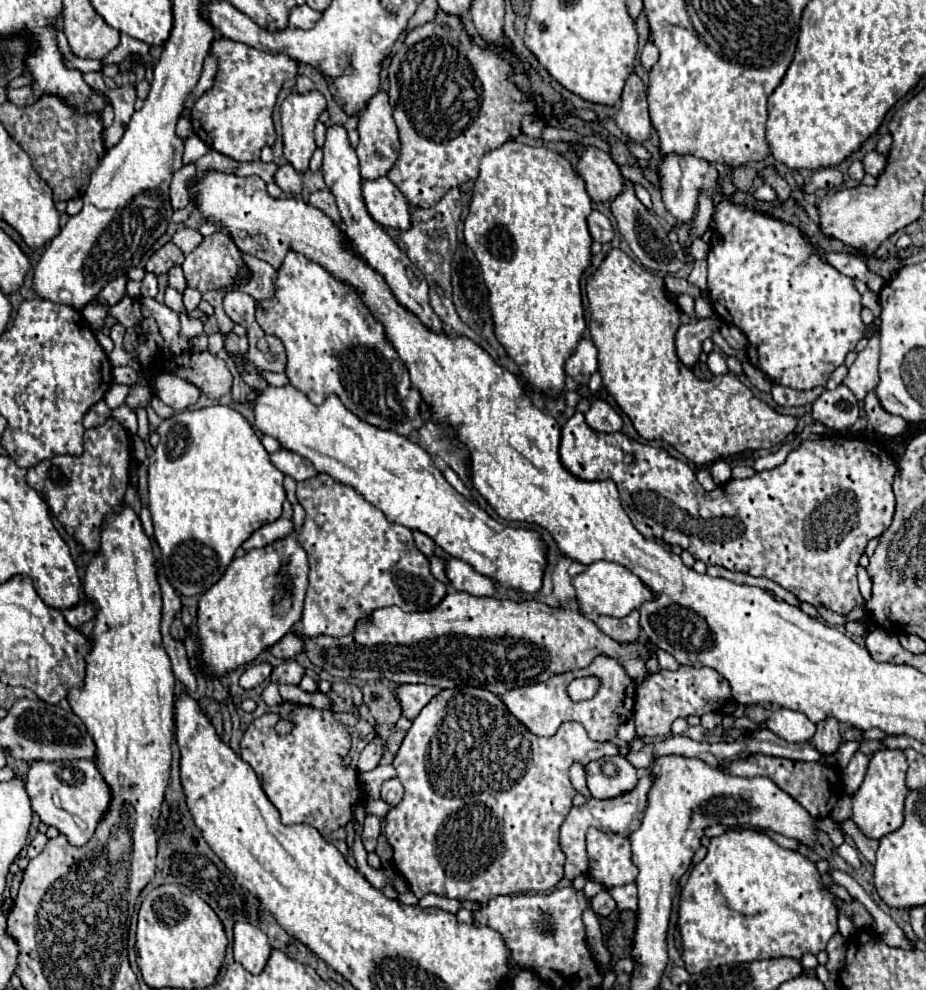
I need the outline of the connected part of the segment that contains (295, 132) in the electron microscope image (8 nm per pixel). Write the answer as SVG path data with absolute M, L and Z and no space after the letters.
M318 90L306 94L294 92L280 106L284 156L298 172L308 170L308 160L316 150L314 126L324 110L326 98Z

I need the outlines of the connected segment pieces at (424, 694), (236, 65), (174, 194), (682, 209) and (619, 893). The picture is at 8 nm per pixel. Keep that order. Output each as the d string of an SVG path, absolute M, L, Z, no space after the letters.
M404 684L396 688L396 696L402 704L404 716L408 716L410 720L414 720L420 710L438 694L440 690L428 684Z
M224 38L214 40L210 50L218 56L218 74L214 86L192 108L192 128L202 142L224 156L238 162L260 160L262 148L272 148L276 142L272 110L282 84L296 76L296 62L284 54L260 52Z
M186 164L174 174L170 184L170 200L174 210L184 208L190 202L190 182L194 180L194 176L196 176L194 164Z
M664 154L664 158L658 164L658 176L660 176L660 192L662 192L662 202L666 210L680 222L686 224L694 218L698 210L698 198L700 192L706 192L708 198L714 198L720 192L720 174L718 170L702 160L696 158L694 154Z
M624 884L608 888L610 896L616 900L618 910L636 910L638 908L638 888L636 884Z

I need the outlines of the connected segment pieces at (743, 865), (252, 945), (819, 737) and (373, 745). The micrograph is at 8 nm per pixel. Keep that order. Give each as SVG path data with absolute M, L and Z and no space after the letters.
M726 830L722 836L716 836L716 838L710 840L706 858L700 864L696 864L694 870L690 872L688 882L684 884L684 888L680 892L676 926L678 926L680 936L682 936L682 946L684 946L682 958L686 962L686 970L690 974L696 974L696 972L702 972L706 968L718 968L718 966L724 966L724 964L772 960L772 958L778 958L778 956L800 960L804 954L818 954L820 950L826 948L828 940L838 932L836 918L838 918L838 908L834 908L834 900L830 900L830 896L826 896L826 892L822 892L822 876L820 876L820 872L818 872L818 868L816 868L816 864L812 860L808 860L806 856L802 856L796 850L786 850L786 848L778 846L764 832L756 832L756 830Z
M248 922L234 924L234 960L250 974L260 974L264 970L270 950L268 938L260 928Z
M828 716L826 720L816 724L816 734L810 740L820 752L824 754L834 754L840 744L840 730L838 730L838 720L834 716Z
M374 736L374 738L366 744L366 748L362 750L356 768L358 768L360 772L370 772L370 770L374 770L374 768L380 764L380 760L382 760L382 752L384 752L384 740L382 740L382 736Z

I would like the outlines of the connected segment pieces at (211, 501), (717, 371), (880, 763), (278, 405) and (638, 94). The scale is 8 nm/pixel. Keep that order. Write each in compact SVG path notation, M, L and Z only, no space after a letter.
M218 404L200 410L184 410L164 420L156 432L160 434L160 442L150 456L148 486L154 540L160 548L162 572L180 596L198 596L222 578L236 550L254 530L282 516L282 502L286 500L286 490L282 486L284 474L272 466L270 454L264 450L246 418L228 406Z
M710 352L708 354L708 368L714 376L722 376L728 372L728 366L726 366L726 360L718 354L718 352Z
M880 750L870 758L870 766L866 772L866 778L860 786L860 790L854 794L854 814L852 822L862 830L866 838L880 840L882 836L898 830L904 822L904 798L908 794L908 788L904 784L906 778L906 758L902 750Z
M292 384L254 390L256 398L252 402L252 412L256 428L266 436L276 438L282 448L304 456L318 472L358 490L372 506L380 508L390 522L424 532L444 552L468 562L476 572L490 576L506 588L530 594L542 588L546 558L540 536L532 530L502 526L478 504L460 496L444 480L424 448L398 432L382 430L358 420L338 396L326 396L326 400L316 406Z
M632 74L626 80L626 88L622 94L622 106L612 116L616 126L634 142L644 142L650 138L652 124L648 116L648 100L644 92L642 80Z

